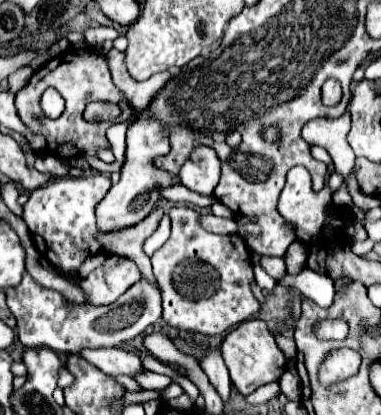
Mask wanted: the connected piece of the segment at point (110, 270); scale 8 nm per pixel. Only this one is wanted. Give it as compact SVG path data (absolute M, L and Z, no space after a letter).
M109 256L103 266L95 268L87 278L81 280L79 288L87 298L85 304L107 306L113 304L131 284L135 284L139 276L141 272L135 262L121 256Z

